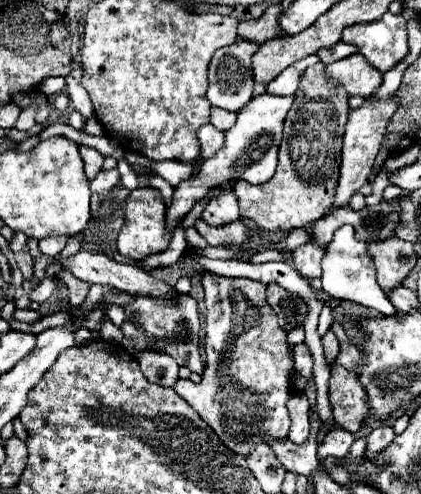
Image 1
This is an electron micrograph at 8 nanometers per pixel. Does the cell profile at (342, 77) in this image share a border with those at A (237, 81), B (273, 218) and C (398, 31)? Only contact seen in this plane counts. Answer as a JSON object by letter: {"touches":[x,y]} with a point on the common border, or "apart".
{"A":"apart","B":{"touches":[335,81]},"C":{"touches":[370,64]}}

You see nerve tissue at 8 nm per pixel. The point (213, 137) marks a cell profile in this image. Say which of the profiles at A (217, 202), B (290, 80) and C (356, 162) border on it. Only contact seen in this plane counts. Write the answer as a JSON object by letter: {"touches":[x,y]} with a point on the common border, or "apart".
{"A":"apart","B":"apart","C":"apart"}

